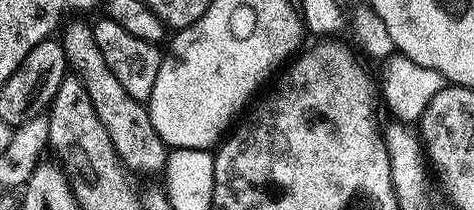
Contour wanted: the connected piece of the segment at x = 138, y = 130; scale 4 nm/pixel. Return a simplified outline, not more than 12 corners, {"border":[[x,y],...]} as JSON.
{"border":[[90,21],[62,27],[119,161],[159,174],[169,147],[150,109],[109,72]]}

